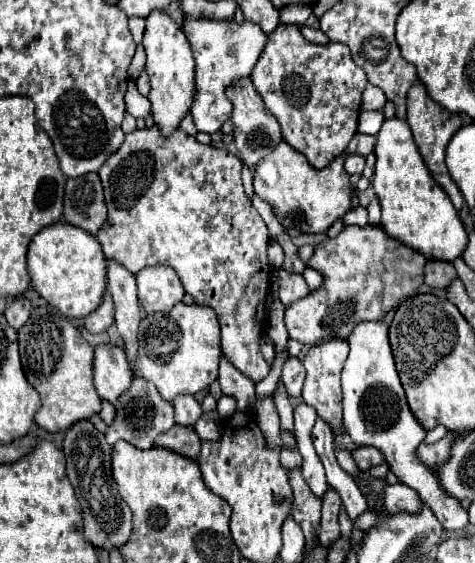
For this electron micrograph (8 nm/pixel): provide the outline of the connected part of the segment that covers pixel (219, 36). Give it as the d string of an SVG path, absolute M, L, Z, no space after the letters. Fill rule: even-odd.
M187 20L183 22L183 32L191 44L195 58L195 96L191 104L191 116L199 132L217 132L231 114L231 104L225 100L225 88L235 78L249 76L257 64L265 44L267 34L251 22L215 22L215 20Z

